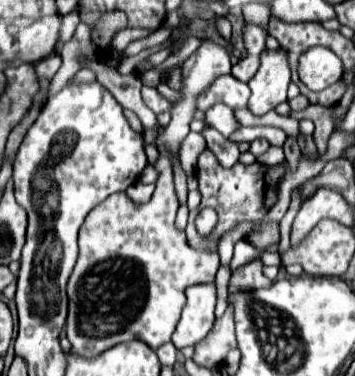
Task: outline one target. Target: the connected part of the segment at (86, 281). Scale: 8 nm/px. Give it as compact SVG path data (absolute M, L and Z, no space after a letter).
M211 38L201 40L201 46L181 64L181 100L177 100L171 108L171 122L157 136L159 158L155 162L155 170L159 172L155 182L153 198L147 204L135 204L127 198L125 192L117 192L101 202L97 208L89 212L81 230L79 230L79 258L75 270L67 284L69 296L69 316L67 316L67 338L73 346L73 352L83 358L93 358L121 342L141 340L149 348L157 350L161 344L171 340L175 326L179 322L181 310L185 306L185 288L191 284L215 282L215 274L219 270L219 254L215 252L199 252L187 244L185 232L177 232L175 214L177 214L177 196L173 186L173 162L179 160L179 146L189 134L189 124L197 110L197 96L213 84L217 76L231 72L229 50Z

